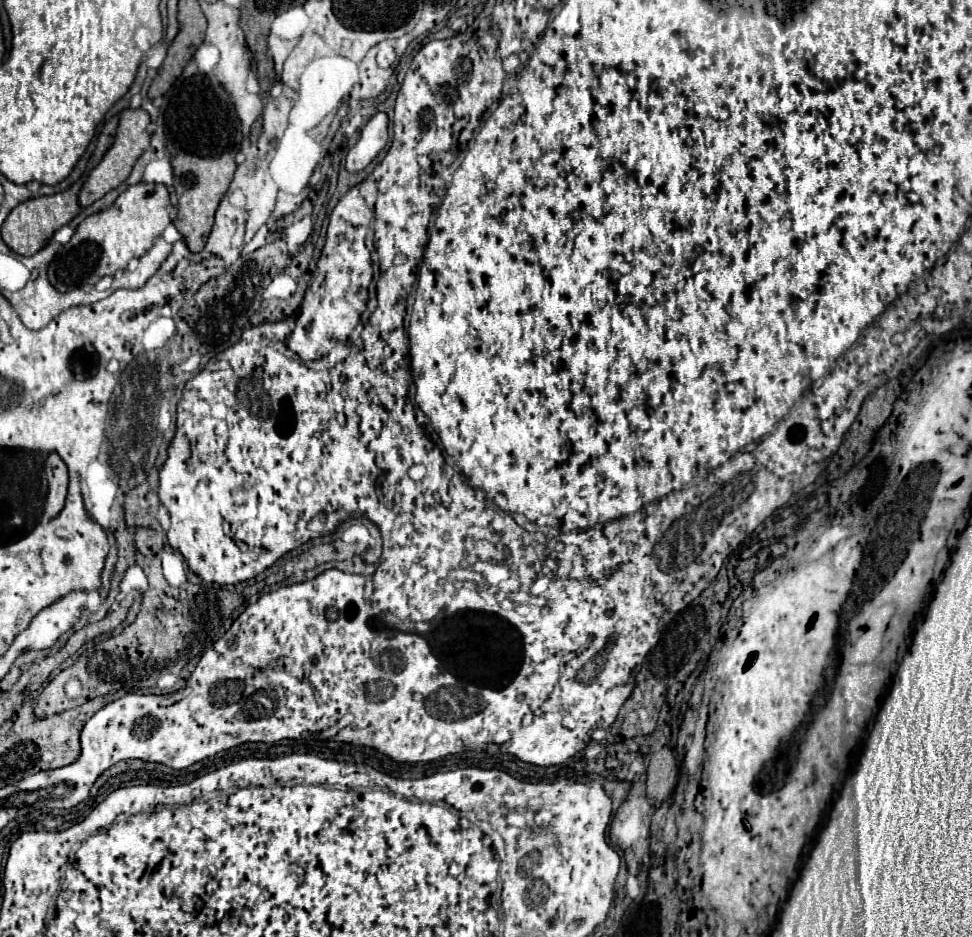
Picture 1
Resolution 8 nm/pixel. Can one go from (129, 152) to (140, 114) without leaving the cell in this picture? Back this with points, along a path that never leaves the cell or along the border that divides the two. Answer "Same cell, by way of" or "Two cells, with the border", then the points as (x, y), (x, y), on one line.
Same cell, by way of (131, 123)

